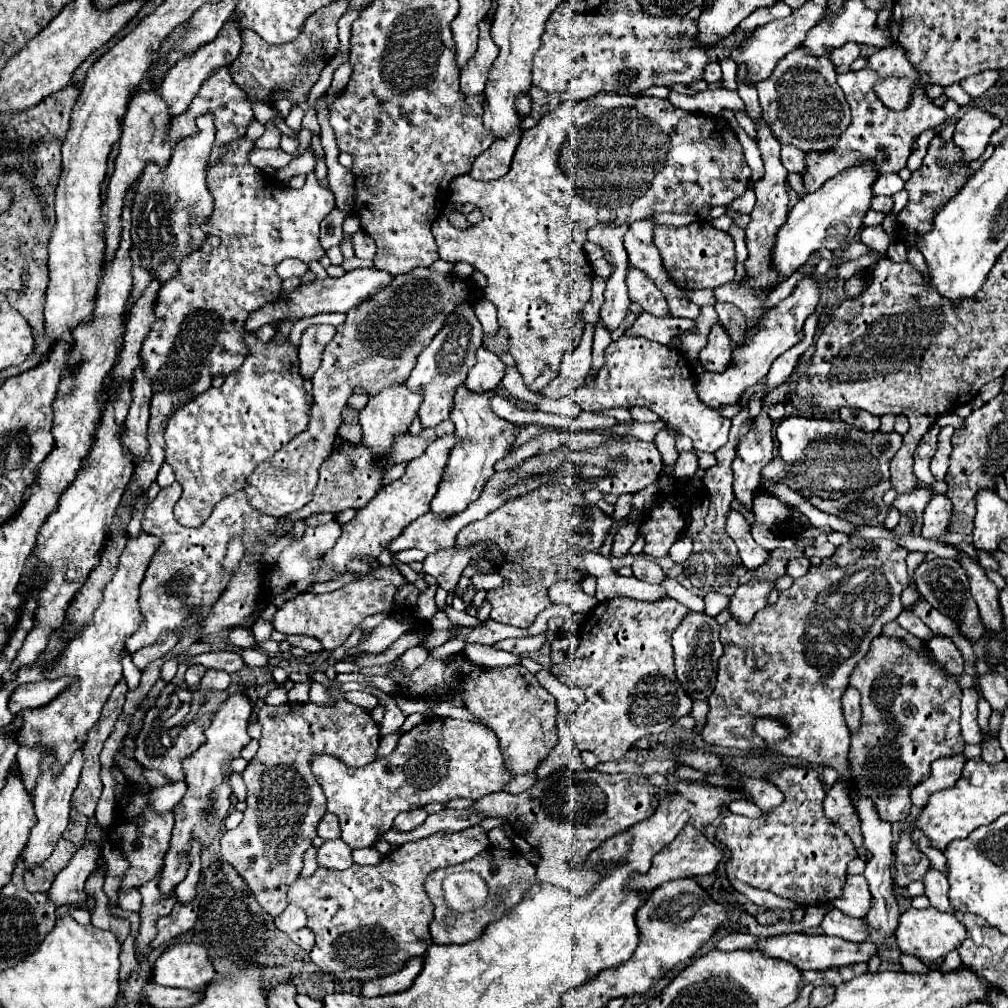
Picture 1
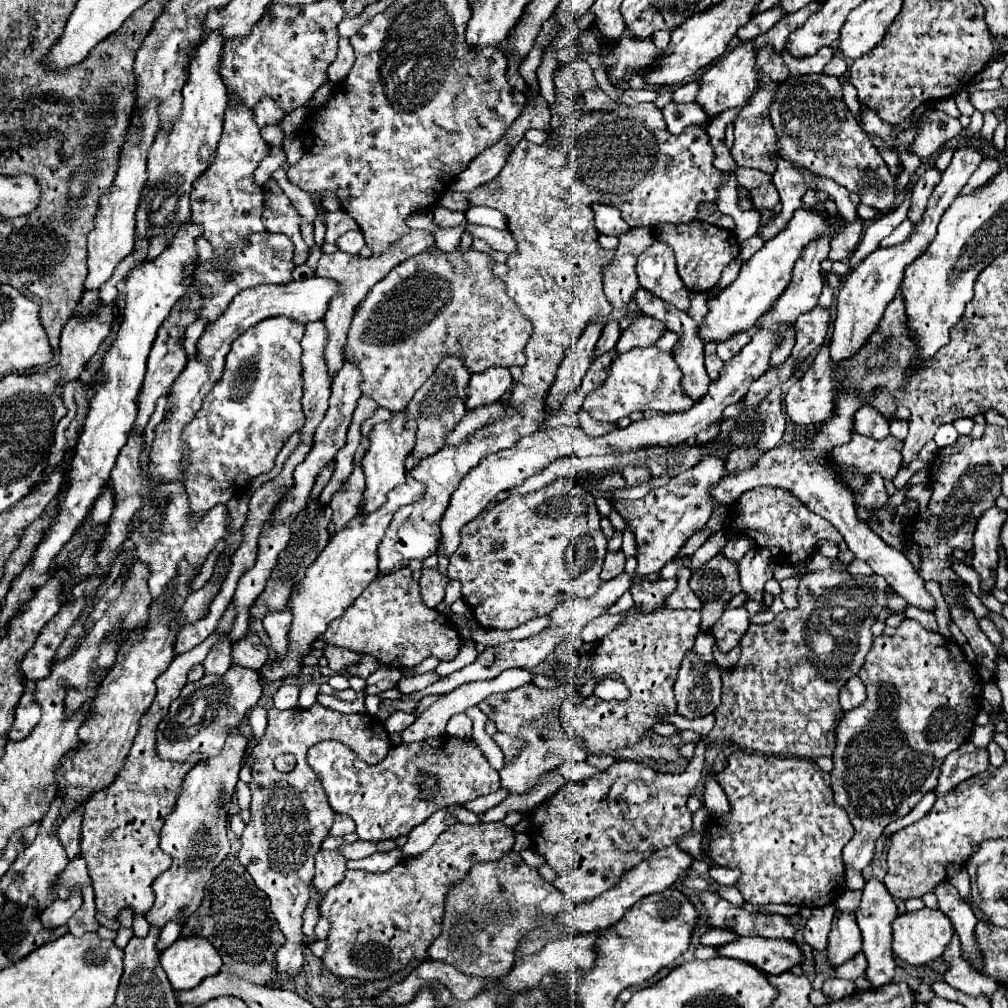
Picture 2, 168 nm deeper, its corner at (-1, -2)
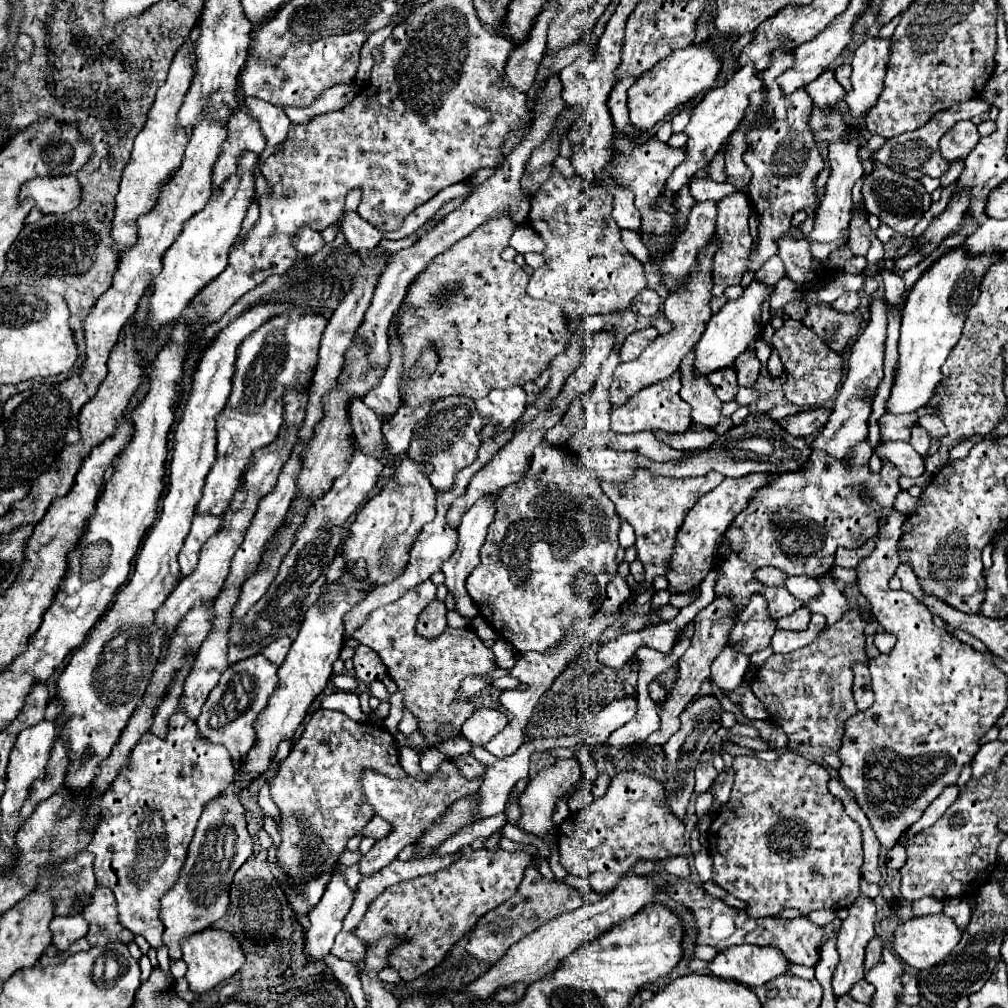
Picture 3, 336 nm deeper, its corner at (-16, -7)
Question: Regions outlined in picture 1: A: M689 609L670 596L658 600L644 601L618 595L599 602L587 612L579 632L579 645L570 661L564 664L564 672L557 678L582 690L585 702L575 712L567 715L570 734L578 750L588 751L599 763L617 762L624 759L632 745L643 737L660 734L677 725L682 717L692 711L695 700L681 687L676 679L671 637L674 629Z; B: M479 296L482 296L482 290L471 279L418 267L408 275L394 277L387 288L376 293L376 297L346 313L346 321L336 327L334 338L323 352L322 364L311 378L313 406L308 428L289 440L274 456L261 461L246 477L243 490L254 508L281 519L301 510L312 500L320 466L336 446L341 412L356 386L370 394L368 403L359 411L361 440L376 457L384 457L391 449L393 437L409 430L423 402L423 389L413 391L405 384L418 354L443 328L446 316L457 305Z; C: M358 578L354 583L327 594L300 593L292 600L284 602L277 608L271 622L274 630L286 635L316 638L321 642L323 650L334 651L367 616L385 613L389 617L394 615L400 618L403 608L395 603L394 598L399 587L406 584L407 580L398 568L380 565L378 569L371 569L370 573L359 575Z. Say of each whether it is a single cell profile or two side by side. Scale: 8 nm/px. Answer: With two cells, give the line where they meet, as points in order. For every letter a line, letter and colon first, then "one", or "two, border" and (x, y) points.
A: one
B: two, border (404, 383), (394, 382), (376, 393), (370, 394)
C: one

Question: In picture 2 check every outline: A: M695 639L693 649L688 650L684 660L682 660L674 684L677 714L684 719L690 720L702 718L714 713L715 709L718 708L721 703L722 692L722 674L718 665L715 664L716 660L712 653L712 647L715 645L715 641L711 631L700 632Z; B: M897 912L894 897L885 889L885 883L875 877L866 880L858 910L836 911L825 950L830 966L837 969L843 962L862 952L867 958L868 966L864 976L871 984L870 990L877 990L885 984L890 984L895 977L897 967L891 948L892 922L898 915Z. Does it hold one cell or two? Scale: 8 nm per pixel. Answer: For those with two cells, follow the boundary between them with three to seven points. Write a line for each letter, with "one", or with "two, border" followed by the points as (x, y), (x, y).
A: two, border (693, 649), (704, 665), (714, 664)
B: two, border (854, 911), (856, 923), (860, 930), (862, 951)

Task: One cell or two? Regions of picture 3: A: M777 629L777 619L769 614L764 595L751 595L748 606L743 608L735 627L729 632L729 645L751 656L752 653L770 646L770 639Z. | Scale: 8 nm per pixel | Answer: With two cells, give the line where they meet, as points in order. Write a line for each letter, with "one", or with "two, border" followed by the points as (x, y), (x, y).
A: one

